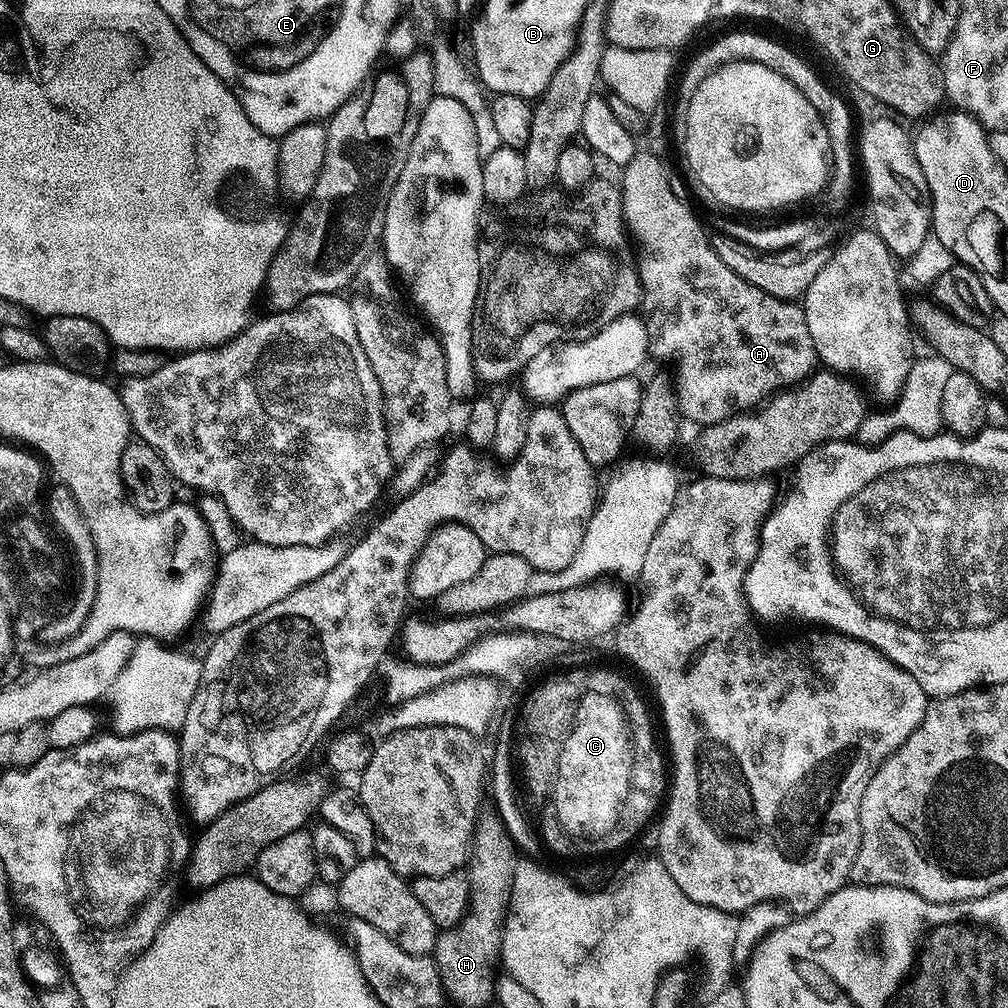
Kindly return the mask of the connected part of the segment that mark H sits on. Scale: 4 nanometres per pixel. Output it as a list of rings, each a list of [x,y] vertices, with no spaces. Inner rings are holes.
[[[485,811],[477,821],[472,855],[466,868],[470,885],[469,910],[455,927],[445,928],[437,935],[434,953],[445,989],[464,1004],[493,1003],[498,978],[492,974],[492,966],[500,960],[504,917],[508,915],[517,859],[518,849],[508,837],[506,826],[495,811]]]

